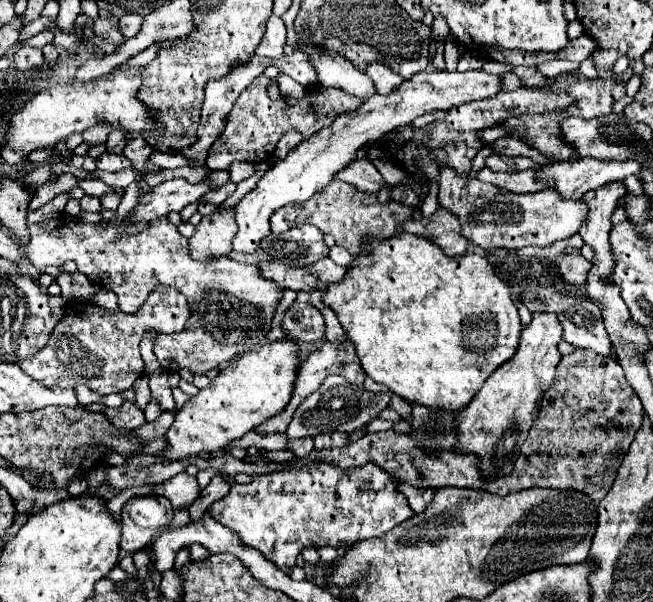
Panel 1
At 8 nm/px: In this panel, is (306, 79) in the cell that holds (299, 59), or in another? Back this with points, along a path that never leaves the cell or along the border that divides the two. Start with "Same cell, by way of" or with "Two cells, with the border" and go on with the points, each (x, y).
Same cell, by way of (295, 62), (306, 74)

